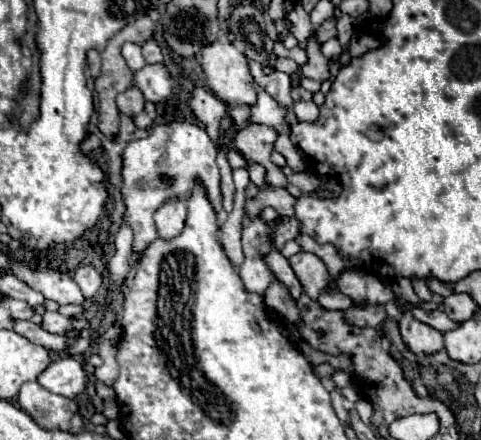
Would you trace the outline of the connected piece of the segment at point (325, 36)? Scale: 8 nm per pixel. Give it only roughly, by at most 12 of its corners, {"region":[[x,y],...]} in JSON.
{"region":[[337,18],[323,22],[317,30],[317,42],[337,38]]}

